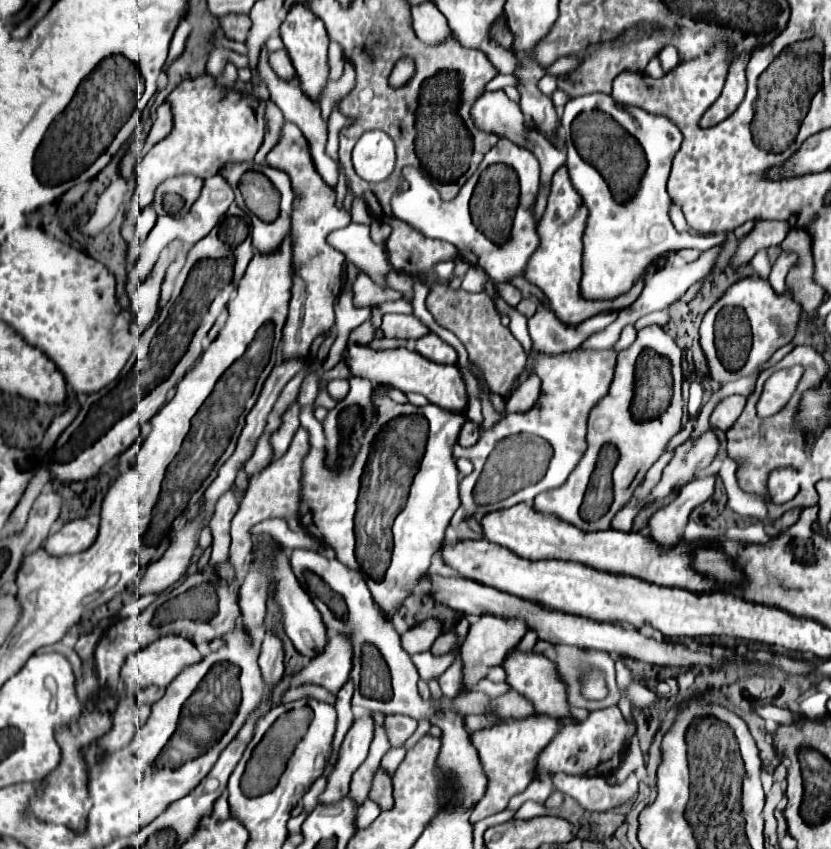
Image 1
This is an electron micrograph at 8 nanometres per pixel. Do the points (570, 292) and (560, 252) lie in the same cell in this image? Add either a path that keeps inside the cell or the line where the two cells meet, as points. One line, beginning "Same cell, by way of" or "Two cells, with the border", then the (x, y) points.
Same cell, by way of (565, 273)

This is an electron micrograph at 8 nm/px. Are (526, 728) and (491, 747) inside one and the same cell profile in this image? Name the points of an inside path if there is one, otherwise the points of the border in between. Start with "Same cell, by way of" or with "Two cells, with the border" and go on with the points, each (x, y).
Same cell, by way of (517, 741)

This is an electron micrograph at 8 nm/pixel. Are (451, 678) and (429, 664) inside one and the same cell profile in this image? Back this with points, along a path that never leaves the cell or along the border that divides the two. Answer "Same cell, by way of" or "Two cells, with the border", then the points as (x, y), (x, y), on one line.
Two cells, with the border (437, 678), (440, 678), (440, 675), (450, 665), (452, 665), (452, 663), (454, 663), (455, 661), (455, 658), (458, 657)

